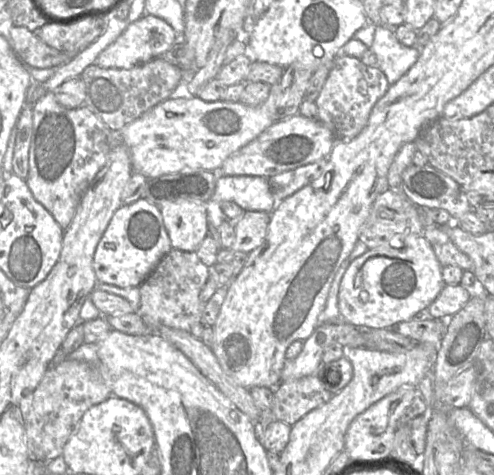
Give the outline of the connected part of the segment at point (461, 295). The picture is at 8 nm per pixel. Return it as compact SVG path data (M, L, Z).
M446 284L426 311L432 319L447 320L460 311L470 299L466 288L459 284Z

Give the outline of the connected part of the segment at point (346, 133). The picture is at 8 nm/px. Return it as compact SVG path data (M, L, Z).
M340 53L333 60L328 77L315 100L319 121L332 132L336 141L350 140L366 127L373 107L389 86L385 74L378 67L366 66L360 59Z

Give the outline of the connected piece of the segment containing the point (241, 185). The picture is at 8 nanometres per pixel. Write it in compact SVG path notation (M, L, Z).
M218 175L214 194L211 200L206 202L208 235L214 238L218 245L221 245L221 241L215 226L219 227L227 218L220 206L223 201L234 202L245 211L271 213L276 206L268 178L252 175Z

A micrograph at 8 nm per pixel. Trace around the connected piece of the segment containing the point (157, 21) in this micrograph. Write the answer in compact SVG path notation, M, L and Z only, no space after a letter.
M144 15L129 24L117 39L103 50L95 60L102 68L128 69L158 58L176 42L175 30L166 21L153 15Z

